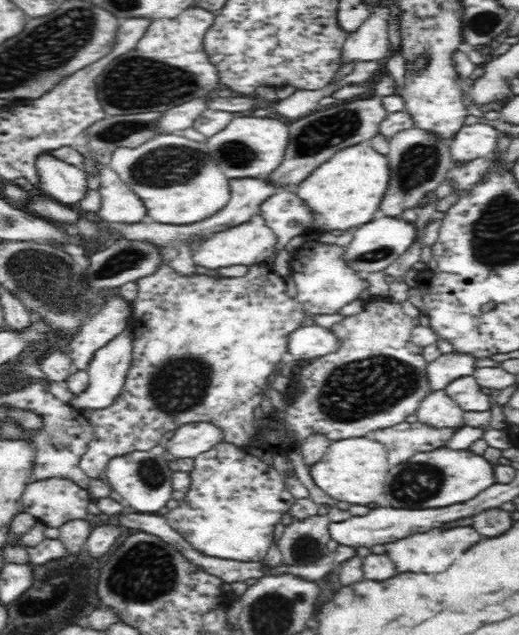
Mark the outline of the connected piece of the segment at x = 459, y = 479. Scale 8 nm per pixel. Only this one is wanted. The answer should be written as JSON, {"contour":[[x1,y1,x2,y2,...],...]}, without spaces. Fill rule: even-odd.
{"contour":[[443,446,433,451,415,453,405,463,391,467,385,479,385,495,389,501,388,505,395,509,433,509,465,503,495,483,495,477,493,477,495,467,495,464,491,465,483,456,475,455,468,449,451,449]]}

